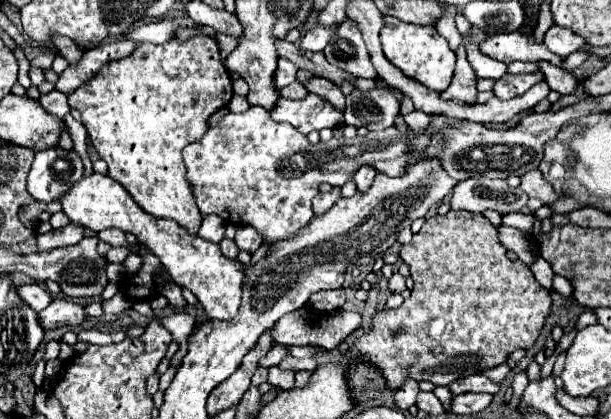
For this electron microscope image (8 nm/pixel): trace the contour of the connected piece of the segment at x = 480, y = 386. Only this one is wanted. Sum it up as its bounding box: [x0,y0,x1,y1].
[450,374,500,394]

